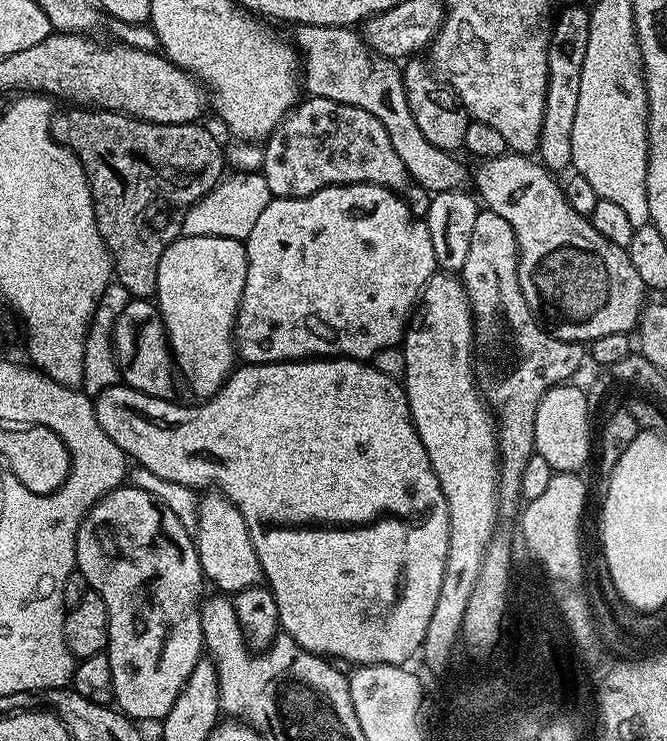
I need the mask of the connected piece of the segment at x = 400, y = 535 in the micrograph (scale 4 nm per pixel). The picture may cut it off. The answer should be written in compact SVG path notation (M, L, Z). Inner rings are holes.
M313 358L311 360L283 360L273 364L246 364L241 363L233 371L228 380L214 395L201 399L196 404L175 404L175 399L165 398L162 396L151 396L142 394L138 390L129 388L127 384L119 382L102 390L94 396L94 407L98 426L106 430L107 436L114 441L114 446L118 446L124 451L124 455L129 461L135 462L139 467L150 470L160 478L166 478L169 482L178 482L182 486L190 487L193 490L204 490L209 486L215 486L219 491L224 493L224 497L235 504L236 509L242 514L246 526L250 530L250 538L254 542L254 550L258 554L258 562L264 571L264 580L266 587L274 594L274 602L278 602L278 618L280 627L298 646L302 646L307 652L314 652L317 656L331 658L333 661L349 660L349 665L363 666L365 664L398 664L403 665L404 660L408 660L412 655L421 651L424 639L426 638L426 626L430 626L430 614L434 614L434 606L438 602L438 590L442 590L442 574L446 570L446 558L448 557L448 539L450 538L450 526L448 525L448 507L446 498L442 494L442 486L432 469L430 458L422 446L422 442L416 433L416 427L412 425L412 415L408 409L408 399L404 393L404 385L395 376L387 376L378 371L371 363L362 360L349 360L347 358Z

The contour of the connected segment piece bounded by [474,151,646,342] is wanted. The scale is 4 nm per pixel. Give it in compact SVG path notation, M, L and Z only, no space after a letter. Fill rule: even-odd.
M509 151L498 158L490 158L489 160L481 159L476 165L478 166L476 172L474 168L474 184L476 180L477 188L475 188L475 191L478 193L483 207L489 212L506 218L506 222L510 222L510 230L514 230L514 238L520 251L520 257L518 258L518 286L522 286L522 294L529 302L535 302L538 305L538 319L544 331L556 340L575 340L577 342L591 342L602 338L606 334L618 334L619 332L625 334L631 333L637 327L641 309L646 304L646 298L644 298L646 289L642 278L638 278L638 270L634 270L634 262L630 262L627 248L614 246L614 242L609 242L607 238L602 238L602 234L598 234L598 230L594 230L589 217L578 214L571 208L570 202L566 202L566 198L564 197L561 181L549 169L545 168L539 159L533 158L528 154Z

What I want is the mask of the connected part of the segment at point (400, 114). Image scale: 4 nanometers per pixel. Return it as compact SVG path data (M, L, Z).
M302 24L295 32L294 44L302 61L302 88L308 96L325 96L339 104L358 106L358 110L366 110L366 114L374 114L374 118L386 126L386 134L390 134L390 142L394 142L394 151L402 158L409 177L429 194L461 190L467 180L469 183L469 169L467 172L463 162L456 160L460 158L438 150L438 146L433 146L426 134L418 130L418 122L414 122L414 114L410 114L410 102L406 102L404 77L397 61L378 54L359 31L348 26L327 28Z

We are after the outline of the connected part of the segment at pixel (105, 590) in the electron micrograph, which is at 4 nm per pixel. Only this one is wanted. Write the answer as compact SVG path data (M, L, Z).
M121 486L104 495L78 526L76 568L86 578L89 589L106 602L106 651L110 658L110 674L114 678L112 698L115 707L133 722L163 721L170 706L174 706L174 698L178 698L184 688L186 678L190 678L190 670L194 670L204 652L200 602L206 581L193 533L184 529L177 515L154 494L133 486Z

